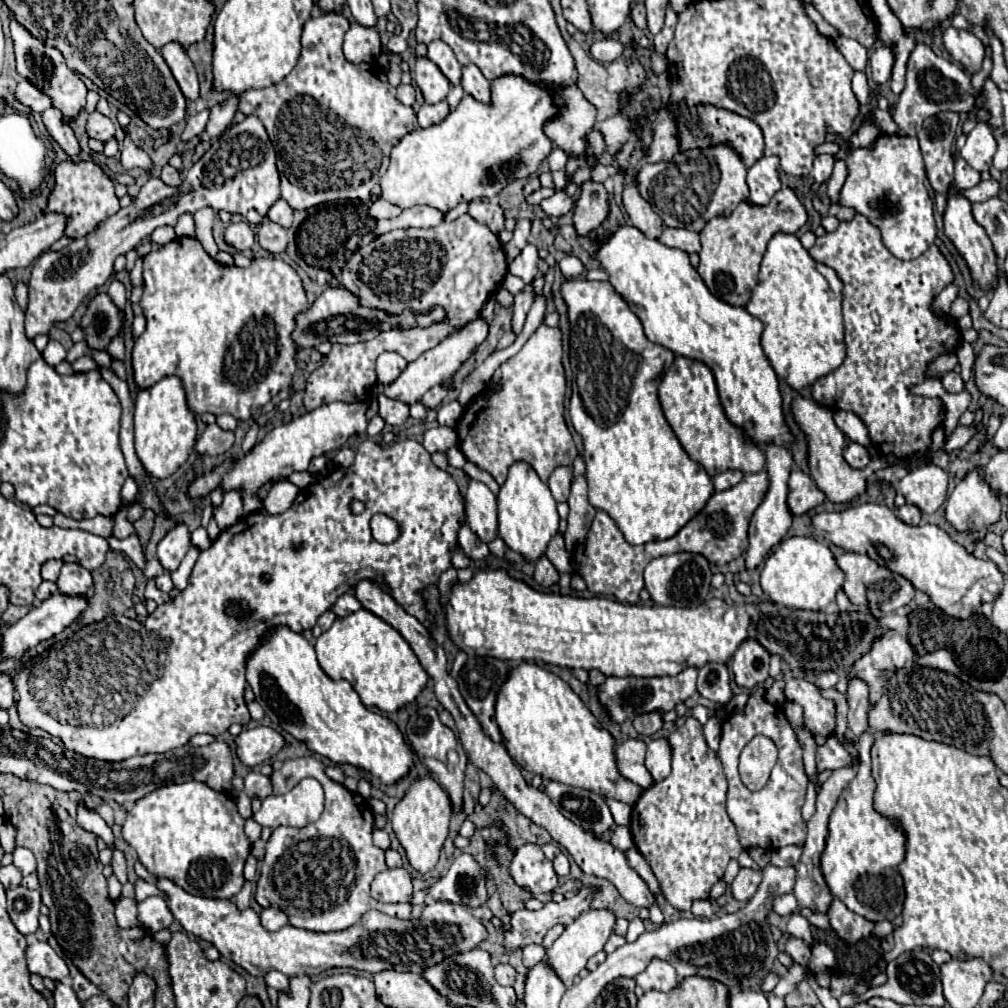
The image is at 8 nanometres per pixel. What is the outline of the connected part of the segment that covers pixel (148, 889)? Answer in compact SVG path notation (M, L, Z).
M136 878L134 888L136 888L136 900L138 900L138 902L140 902L140 900L144 900L144 898L148 898L148 896L152 896L152 894L162 896L162 892L160 892L154 884L148 884L148 882L144 882L142 878Z

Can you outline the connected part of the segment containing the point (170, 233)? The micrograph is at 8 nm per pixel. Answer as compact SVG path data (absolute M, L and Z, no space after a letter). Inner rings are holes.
M162 226L162 228L156 228L154 232L152 232L152 242L156 242L156 244L166 244L166 242L172 242L176 238L176 234L174 234L174 228L172 226Z

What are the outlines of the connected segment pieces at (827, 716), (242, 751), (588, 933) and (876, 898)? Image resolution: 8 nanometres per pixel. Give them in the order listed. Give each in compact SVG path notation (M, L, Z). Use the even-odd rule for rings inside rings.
M792 678L786 682L786 698L804 708L804 722L812 734L830 734L834 730L834 702L824 698L822 692L804 678Z
M266 726L240 732L236 744L238 744L240 760L252 768L268 762L272 756L276 756L286 746L282 734Z
M588 910L588 912L582 912L572 924L566 926L564 934L552 944L552 948L546 950L548 964L562 978L566 988L572 986L572 978L578 976L578 972L586 966L588 958L604 948L608 936L614 932L614 924L616 924L616 916L612 914L612 910Z
M865 732L859 740L860 770L846 786L830 814L826 848L820 858L820 868L830 892L840 898L852 912L872 920L894 920L902 912L904 886L896 866L904 860L904 834L888 818L872 808L874 780L870 750L874 736Z

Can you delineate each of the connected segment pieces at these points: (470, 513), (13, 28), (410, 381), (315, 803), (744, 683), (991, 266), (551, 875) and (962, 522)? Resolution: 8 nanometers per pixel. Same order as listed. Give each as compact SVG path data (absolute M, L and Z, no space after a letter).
M478 480L468 482L466 492L466 520L470 530L484 542L492 542L498 532L496 520L496 496L492 490Z
M10 14L10 36L14 40L14 52L16 52L16 70L22 78L26 78L28 82L34 82L34 86L42 88L42 92L52 100L52 106L58 108L66 122L76 120L86 106L86 86L84 82L78 78L78 74L74 70L70 70L66 66L66 60L62 58L60 50L54 50L52 46L46 46L44 42L38 42L38 38L34 38L16 18L14 14Z
M476 318L476 320L468 322L462 330L450 334L436 348L424 352L418 360L410 362L406 366L406 370L390 386L384 386L384 394L388 398L394 398L394 400L400 400L400 402L406 402L406 404L414 404L414 402L418 402L424 396L426 390L430 390L436 384L450 386L452 384L452 376L456 374L456 370L464 364L464 360L468 360L472 356L474 348L478 344L482 344L486 340L486 336L488 336L488 324L482 318Z
M304 778L284 796L268 796L262 800L262 808L252 818L260 826L292 826L302 828L320 818L324 810L324 790L318 780Z
M746 638L732 656L734 680L742 688L764 684L768 678L768 666L770 654L756 638Z
M952 188L948 192L948 202L946 202L946 212L944 212L944 232L954 242L958 252L966 258L974 284L982 286L982 288L994 286L998 280L998 268L996 268L996 254L992 248L992 242L990 242L988 234L982 230L982 226L978 226L978 222L974 222L972 204L966 202L966 198L962 198L962 194L958 194L958 188Z
M522 844L510 862L510 876L530 894L552 892L558 886L558 874L538 844Z
M974 466L946 500L946 520L960 534L978 534L1000 520L1000 494Z

